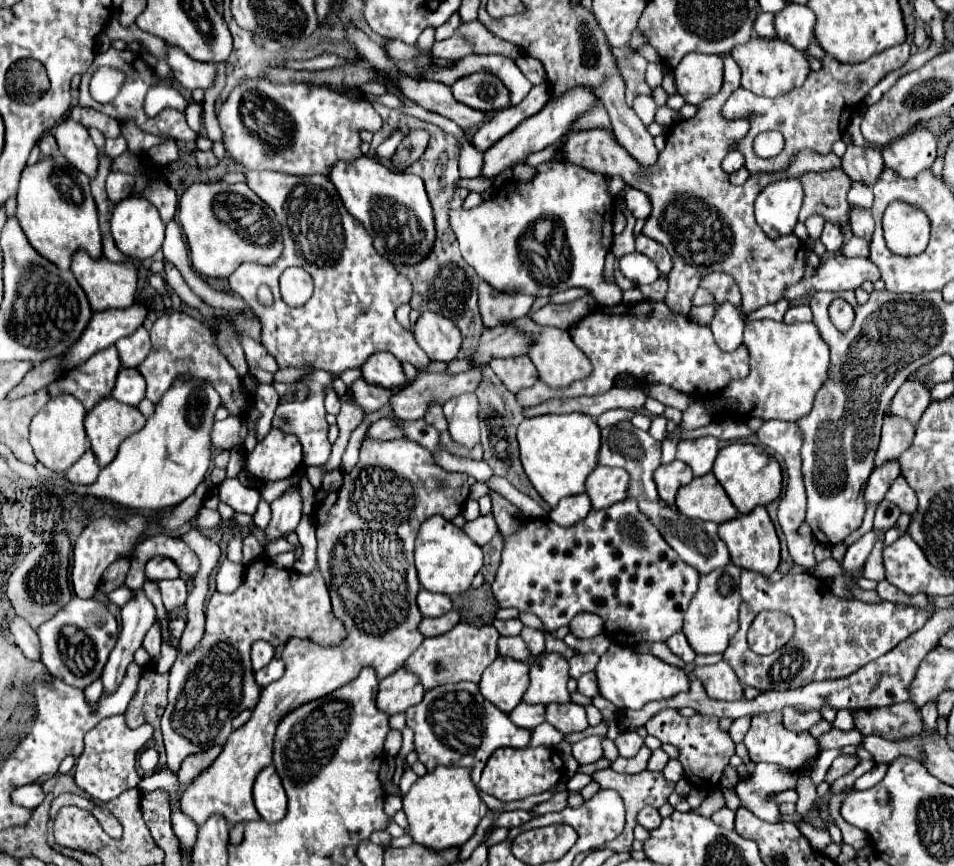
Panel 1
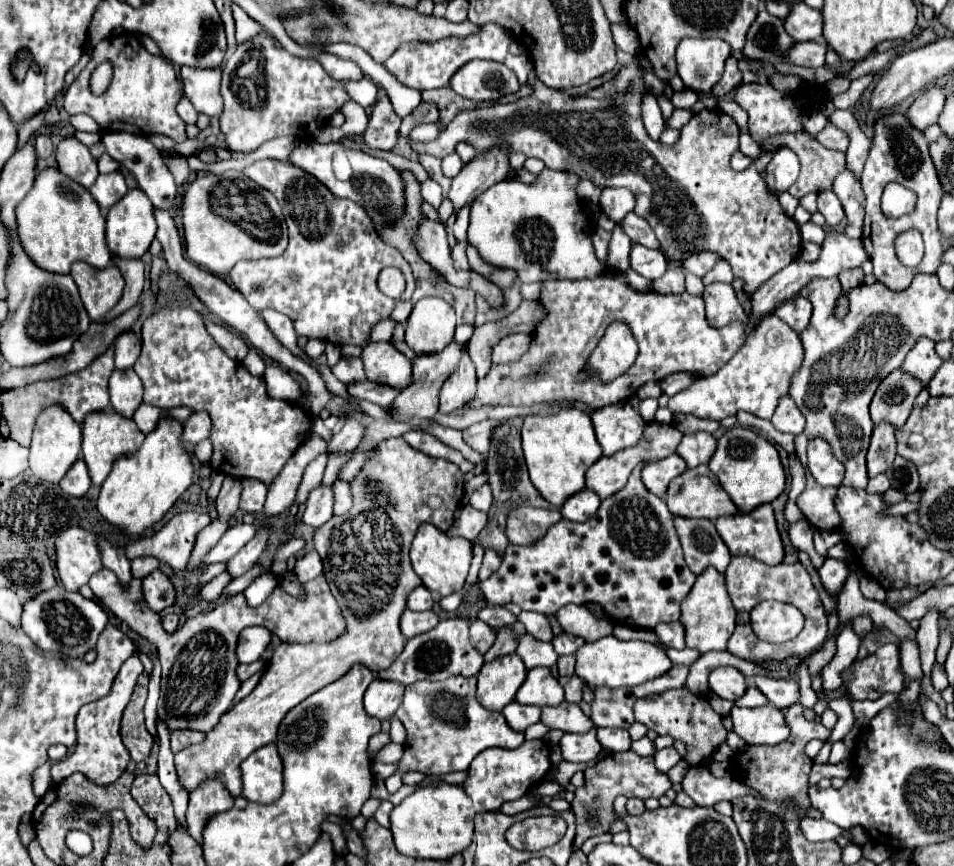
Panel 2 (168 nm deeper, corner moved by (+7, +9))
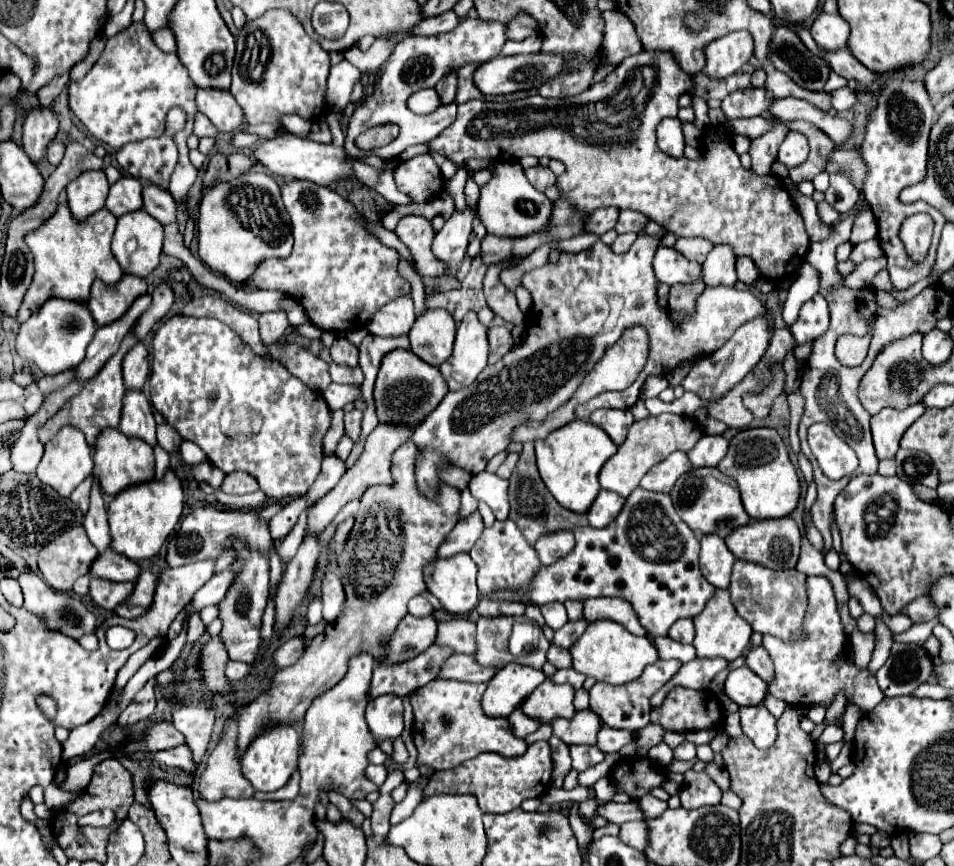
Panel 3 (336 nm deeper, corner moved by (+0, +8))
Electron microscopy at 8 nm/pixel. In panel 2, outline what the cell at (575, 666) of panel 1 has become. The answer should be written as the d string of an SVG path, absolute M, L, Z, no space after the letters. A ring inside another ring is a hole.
M561 632L561 634L553 636L551 644L553 644L557 654L575 654L577 648L581 648L585 644L585 640L579 636L573 636L569 632Z

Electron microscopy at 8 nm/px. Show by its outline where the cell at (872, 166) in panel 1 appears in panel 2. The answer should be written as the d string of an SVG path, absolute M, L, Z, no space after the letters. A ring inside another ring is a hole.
M827 122L827 126L817 134L817 140L823 146L827 146L831 150L841 150L841 152L845 152L849 146L849 136L831 122Z

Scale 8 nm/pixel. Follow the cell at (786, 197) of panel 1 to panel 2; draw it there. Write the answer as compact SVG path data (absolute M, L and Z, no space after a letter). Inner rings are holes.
M779 148L771 162L767 164L767 186L773 194L777 192L785 192L795 180L797 180L797 174L799 174L799 158L793 150L789 148Z

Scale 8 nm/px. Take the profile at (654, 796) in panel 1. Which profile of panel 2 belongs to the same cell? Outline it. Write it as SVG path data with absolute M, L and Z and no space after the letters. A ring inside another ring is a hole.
M627 750L621 754L607 754L599 764L585 770L585 786L575 790L575 800L571 804L576 818L576 835L573 845L580 848L587 838L609 832L609 824L613 818L613 800L623 794L626 798L640 798L644 801L648 798L661 798L671 788L671 780L667 774L659 772L655 768L653 758L641 758L635 752ZM577 808L579 814L577 814ZM591 820L597 820L597 826L591 826Z

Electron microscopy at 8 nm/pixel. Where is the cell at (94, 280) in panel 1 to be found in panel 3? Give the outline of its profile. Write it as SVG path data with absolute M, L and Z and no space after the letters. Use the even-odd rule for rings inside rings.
M124 275L114 285L106 285L96 279L92 283L88 309L96 325L102 327L120 319L128 311L132 301L142 293L146 293L146 279L136 279L136 275Z

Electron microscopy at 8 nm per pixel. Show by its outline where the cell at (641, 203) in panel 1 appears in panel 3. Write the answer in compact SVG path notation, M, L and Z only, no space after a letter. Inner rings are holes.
M616 207L596 209L596 211L592 213L592 219L588 221L586 229L588 229L588 231L592 231L592 233L596 233L596 235L602 235L602 233L606 233L606 231L614 229L616 219L618 219L618 213L620 213L620 211L618 211Z

